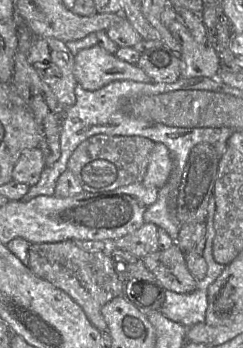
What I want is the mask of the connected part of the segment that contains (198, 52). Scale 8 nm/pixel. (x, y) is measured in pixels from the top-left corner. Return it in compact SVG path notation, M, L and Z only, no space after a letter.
M180 20L172 22L168 26L168 30L181 46L180 78L217 78L221 63L212 47L196 42Z

